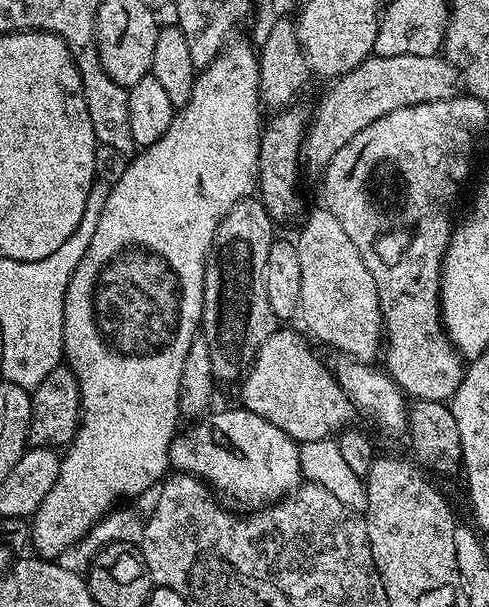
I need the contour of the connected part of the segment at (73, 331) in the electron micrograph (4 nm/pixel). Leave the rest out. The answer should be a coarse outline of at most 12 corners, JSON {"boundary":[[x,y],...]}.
{"boundary":[[228,42],[111,184],[65,293],[81,426],[29,523],[59,557],[156,486],[207,254],[257,187]]}

